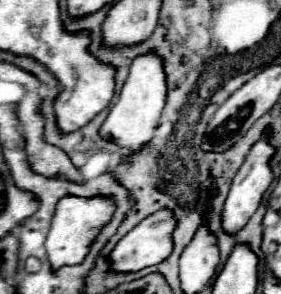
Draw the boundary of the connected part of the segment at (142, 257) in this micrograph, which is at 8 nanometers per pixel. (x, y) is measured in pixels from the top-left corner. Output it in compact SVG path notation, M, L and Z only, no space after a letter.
M161 209L161 211L153 213L153 215L149 215L147 219L143 219L109 253L109 271L113 271L113 273L135 273L135 271L141 271L145 267L157 265L163 259L167 259L169 253L173 251L171 233L173 233L175 225L177 223L175 223L173 213L169 209Z

